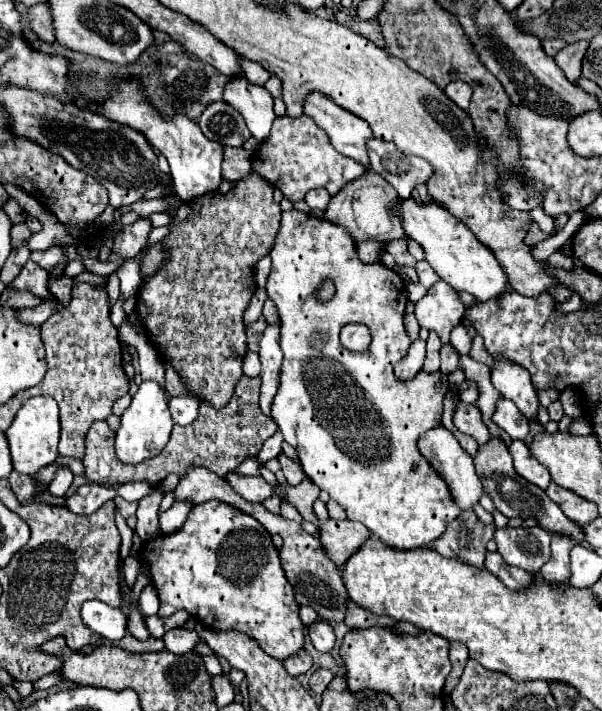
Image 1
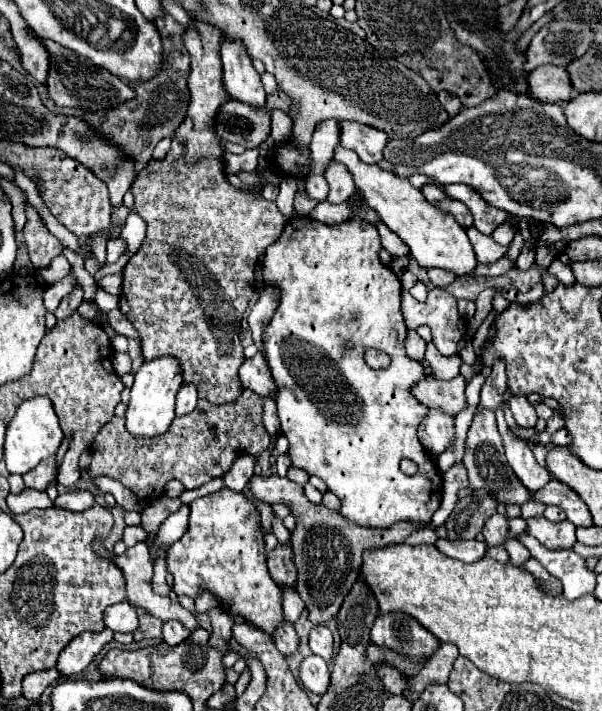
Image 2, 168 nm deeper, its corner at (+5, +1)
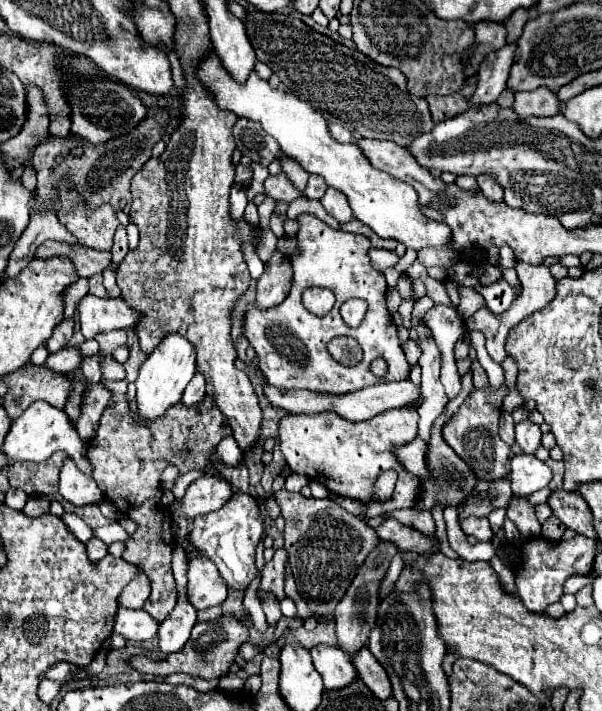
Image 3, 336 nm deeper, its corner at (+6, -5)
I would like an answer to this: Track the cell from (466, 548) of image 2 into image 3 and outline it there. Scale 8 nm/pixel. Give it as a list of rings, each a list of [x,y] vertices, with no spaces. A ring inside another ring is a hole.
[[[388,518],[382,526],[376,528],[378,536],[382,540],[390,540],[394,542],[394,546],[398,546],[398,550],[414,550],[416,554],[422,554],[422,552],[432,552],[434,546],[440,548],[440,542],[436,538],[426,538],[422,532],[410,528],[410,526],[404,526],[400,522],[396,522],[394,518]]]

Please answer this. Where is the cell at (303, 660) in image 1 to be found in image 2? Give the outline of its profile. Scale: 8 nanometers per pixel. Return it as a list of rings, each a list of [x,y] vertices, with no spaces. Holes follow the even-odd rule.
[[[283,620],[283,624],[279,624],[279,626],[275,628],[273,638],[275,638],[275,644],[277,644],[279,652],[283,652],[285,656],[291,656],[291,654],[297,652],[297,648],[299,648],[299,638],[297,638],[297,634],[295,634],[295,628],[293,628],[293,624],[287,622],[287,620]]]

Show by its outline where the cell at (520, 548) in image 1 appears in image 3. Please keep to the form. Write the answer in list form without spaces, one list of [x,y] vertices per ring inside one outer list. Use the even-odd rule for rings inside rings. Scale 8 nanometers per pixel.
[[[466,518],[464,522],[460,522],[460,526],[462,526],[464,534],[470,534],[480,542],[490,542],[494,536],[488,518]]]

